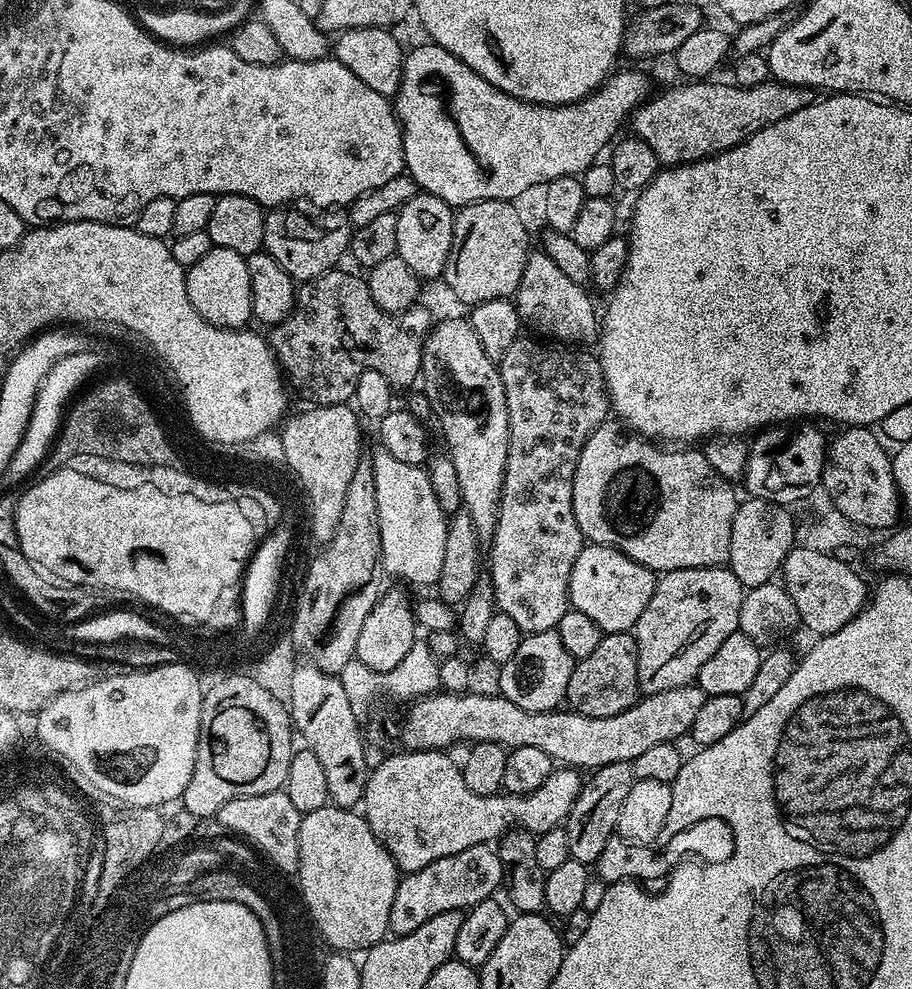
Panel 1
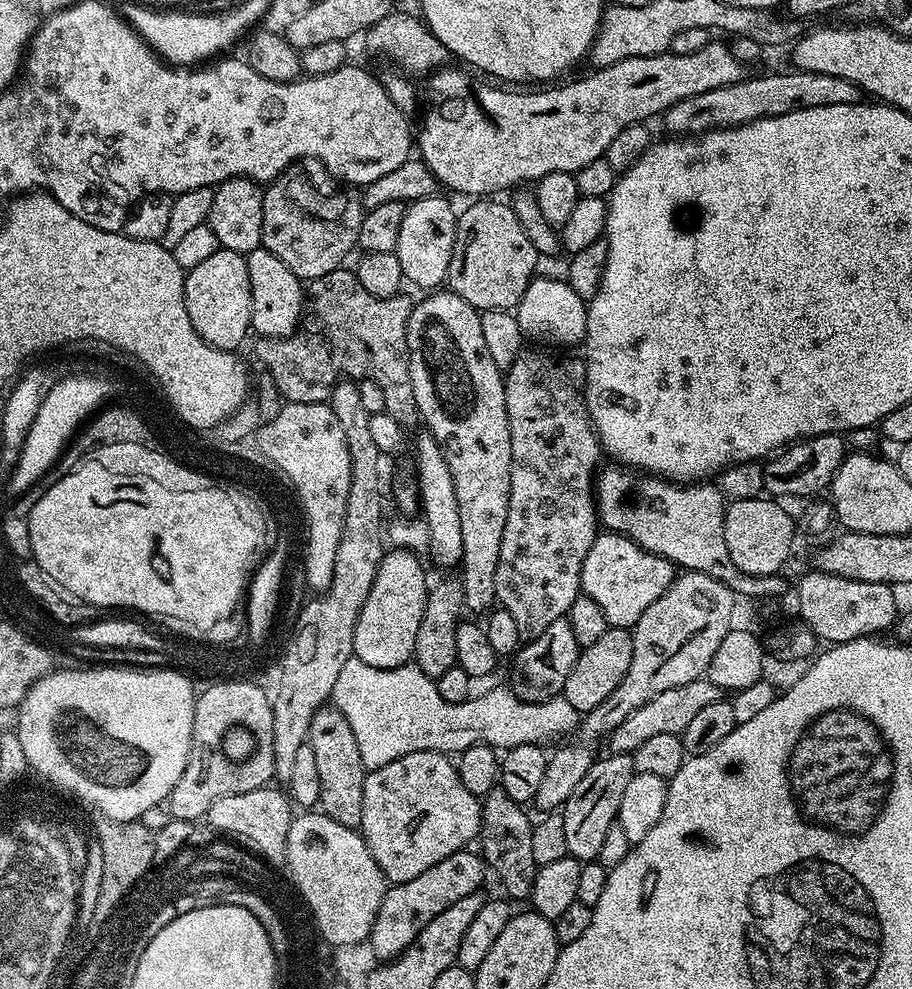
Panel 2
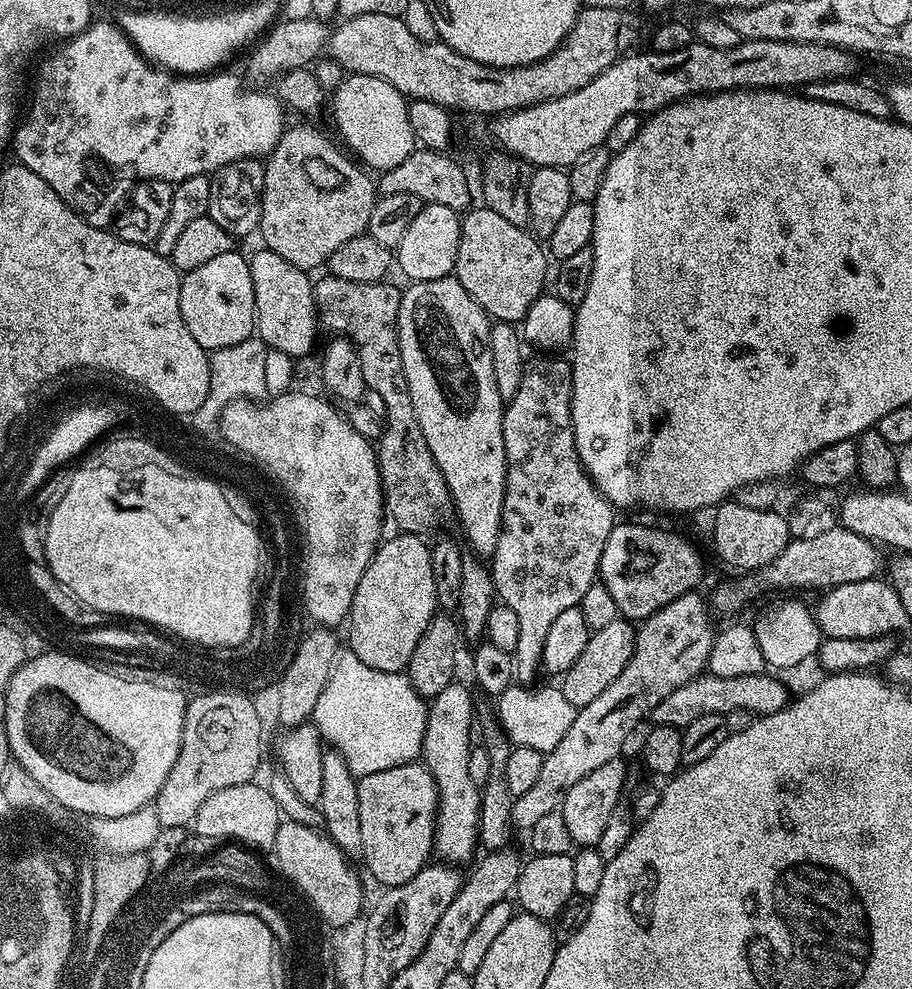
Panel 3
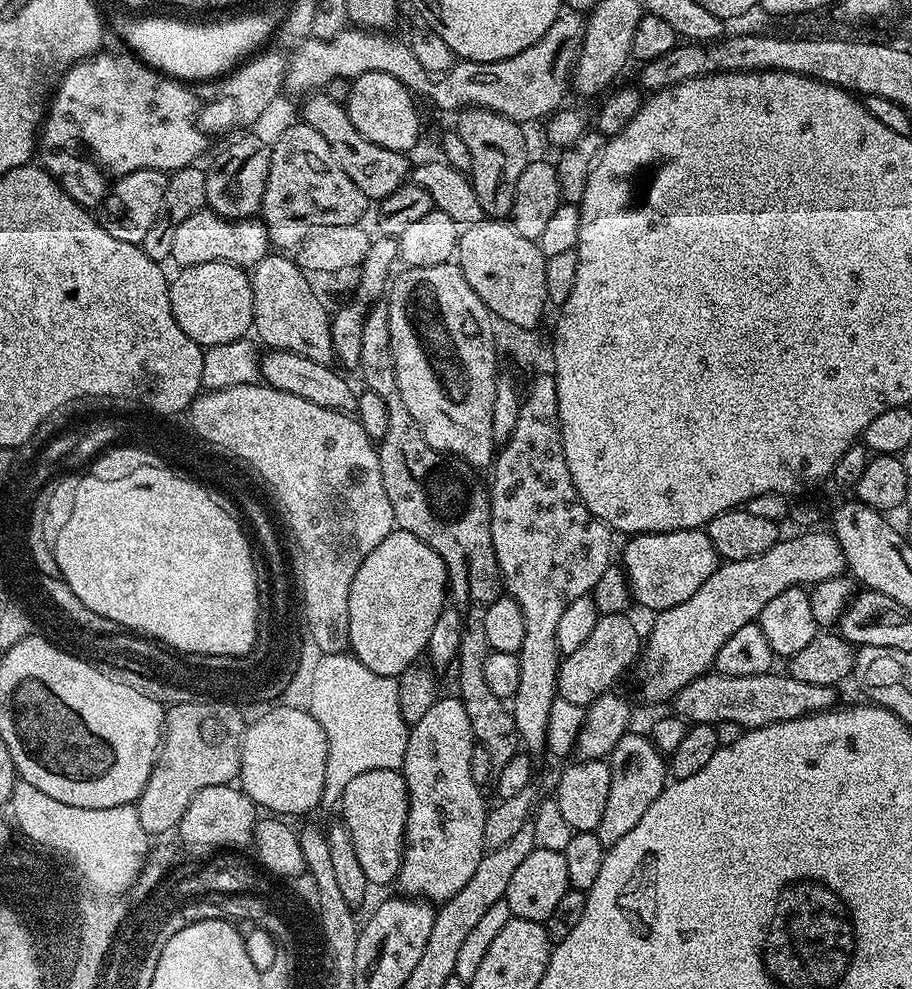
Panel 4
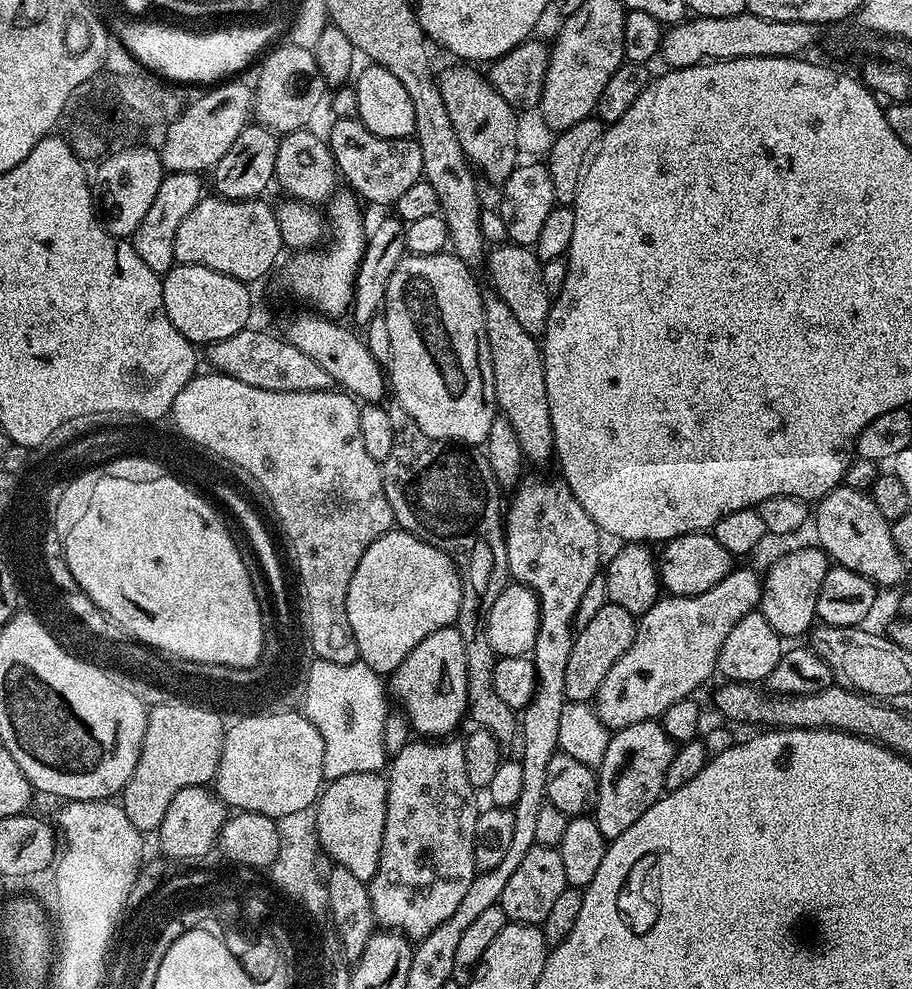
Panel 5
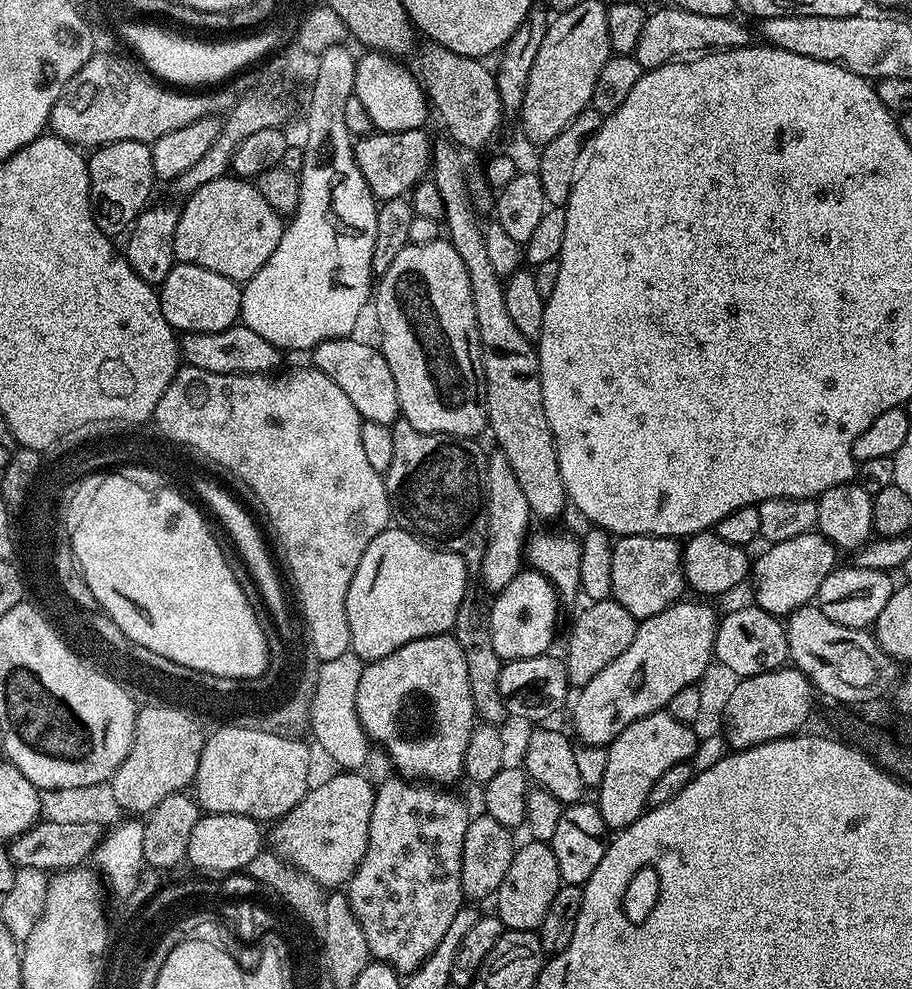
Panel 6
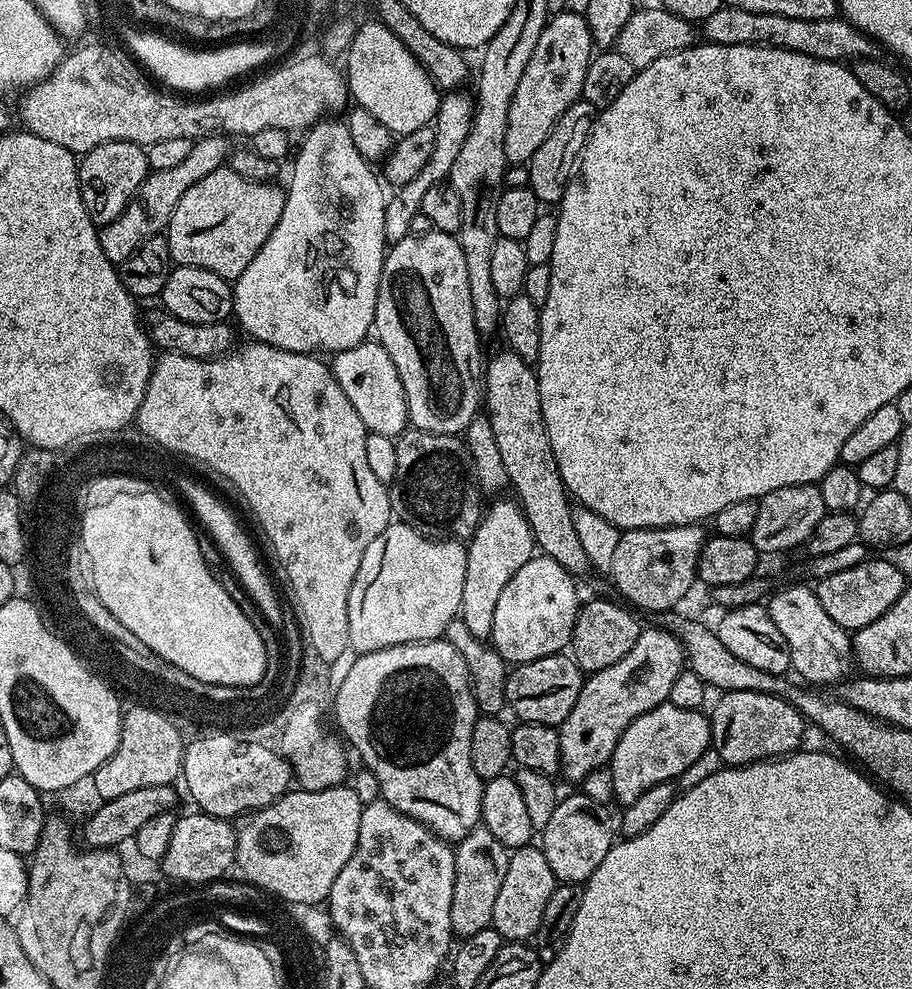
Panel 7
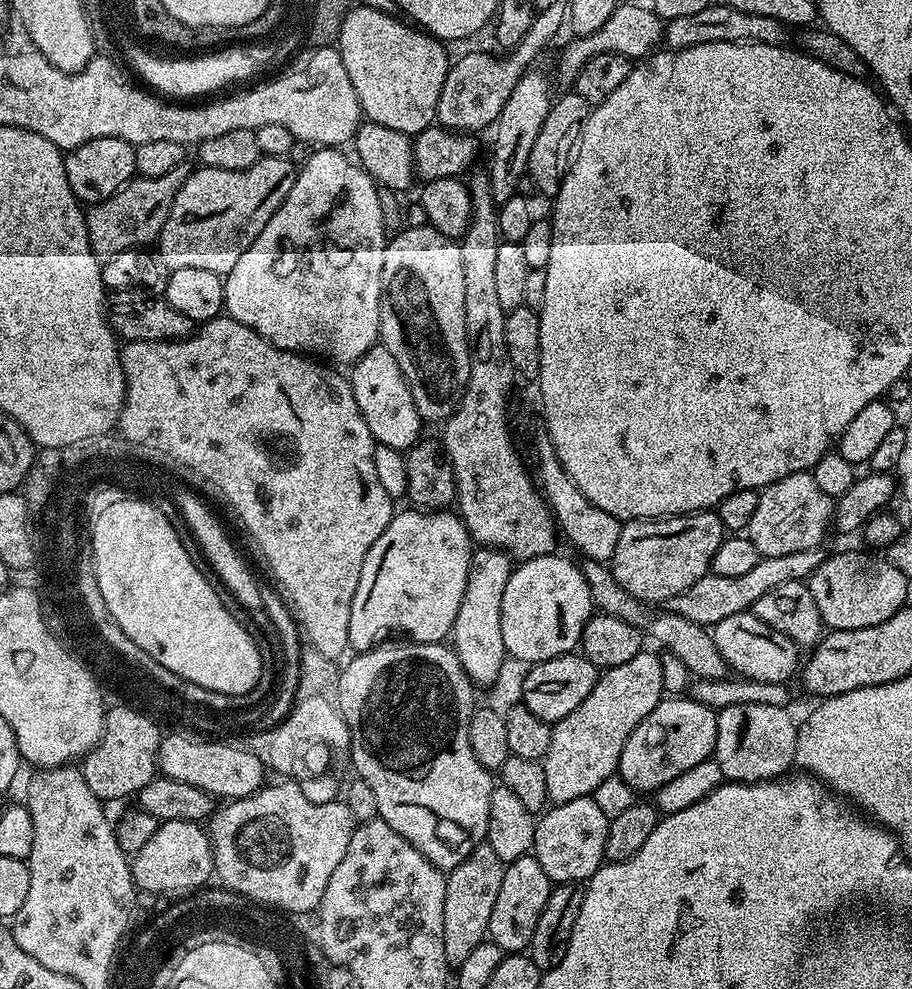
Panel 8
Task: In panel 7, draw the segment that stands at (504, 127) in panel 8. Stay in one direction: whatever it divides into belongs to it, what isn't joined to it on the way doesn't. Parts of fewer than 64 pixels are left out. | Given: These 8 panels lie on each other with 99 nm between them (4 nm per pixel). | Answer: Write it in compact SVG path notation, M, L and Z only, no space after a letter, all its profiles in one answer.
M572 11L555 13L548 20L535 43L526 71L518 81L518 90L514 90L510 114L506 118L504 143L509 165L527 165L534 150L546 142L546 134L554 130L554 122L558 122L572 103L582 97L582 82L586 82L586 66L592 61L594 45L586 18L579 11Z

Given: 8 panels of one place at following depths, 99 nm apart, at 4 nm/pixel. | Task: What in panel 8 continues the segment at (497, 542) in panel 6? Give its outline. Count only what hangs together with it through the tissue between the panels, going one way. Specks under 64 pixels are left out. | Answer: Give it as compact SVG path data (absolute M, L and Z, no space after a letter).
M480 546L473 551L466 578L466 594L462 594L462 606L458 606L458 618L454 618L450 633L450 647L468 679L476 686L494 683L504 668L502 594L506 594L506 582L510 582L513 567L510 557L497 548Z

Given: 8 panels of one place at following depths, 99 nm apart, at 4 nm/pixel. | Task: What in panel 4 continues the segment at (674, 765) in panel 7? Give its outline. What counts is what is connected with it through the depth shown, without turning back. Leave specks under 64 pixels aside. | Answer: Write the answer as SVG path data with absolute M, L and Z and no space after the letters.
M635 730L629 731L614 746L610 757L612 777L610 778L610 798L606 798L606 810L602 810L602 822L598 822L595 833L607 850L625 834L634 830L642 814L650 810L650 802L662 794L669 775L665 753L659 752L647 735L639 736Z

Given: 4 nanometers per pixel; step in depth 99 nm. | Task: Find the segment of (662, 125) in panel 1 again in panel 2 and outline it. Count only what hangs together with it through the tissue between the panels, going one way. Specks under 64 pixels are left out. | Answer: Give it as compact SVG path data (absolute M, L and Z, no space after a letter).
M772 72L769 76L752 76L721 89L706 90L690 98L678 101L663 113L665 133L679 138L689 134L710 132L713 128L737 128L762 118L774 118L778 114L790 114L794 110L814 106L850 106L862 100L860 87L846 78L834 78L834 74L821 72Z

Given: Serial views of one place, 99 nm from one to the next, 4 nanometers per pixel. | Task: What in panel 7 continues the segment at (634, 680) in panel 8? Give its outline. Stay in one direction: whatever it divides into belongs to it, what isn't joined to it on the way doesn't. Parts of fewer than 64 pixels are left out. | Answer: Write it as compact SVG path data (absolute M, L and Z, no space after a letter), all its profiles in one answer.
M645 627L638 642L614 666L591 673L578 694L578 702L558 726L560 733L560 772L568 780L582 782L586 774L605 767L618 746L618 738L634 718L665 703L674 678L685 671L684 645L667 628Z

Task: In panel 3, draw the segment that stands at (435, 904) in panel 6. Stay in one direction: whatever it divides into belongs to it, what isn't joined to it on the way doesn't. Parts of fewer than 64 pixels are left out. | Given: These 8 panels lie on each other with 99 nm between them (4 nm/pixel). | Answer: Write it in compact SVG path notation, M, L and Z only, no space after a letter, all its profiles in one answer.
M454 682L442 690L442 694L431 697L426 718L426 734L422 738L420 756L422 763L436 783L436 833L432 839L435 855L453 866L463 865L463 860L473 859L472 851L478 848L480 835L480 788L470 782L468 756L473 750L472 741L472 696L461 682Z

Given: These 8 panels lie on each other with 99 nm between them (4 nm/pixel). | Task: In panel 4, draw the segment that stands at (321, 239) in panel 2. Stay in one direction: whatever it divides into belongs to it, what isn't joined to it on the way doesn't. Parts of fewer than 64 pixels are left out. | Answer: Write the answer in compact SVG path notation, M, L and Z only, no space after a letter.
M292 124L271 145L270 174L266 178L264 205L259 215L268 231L268 239L280 250L295 250L315 228L355 224L370 207L368 197L338 166L326 138L309 124Z

